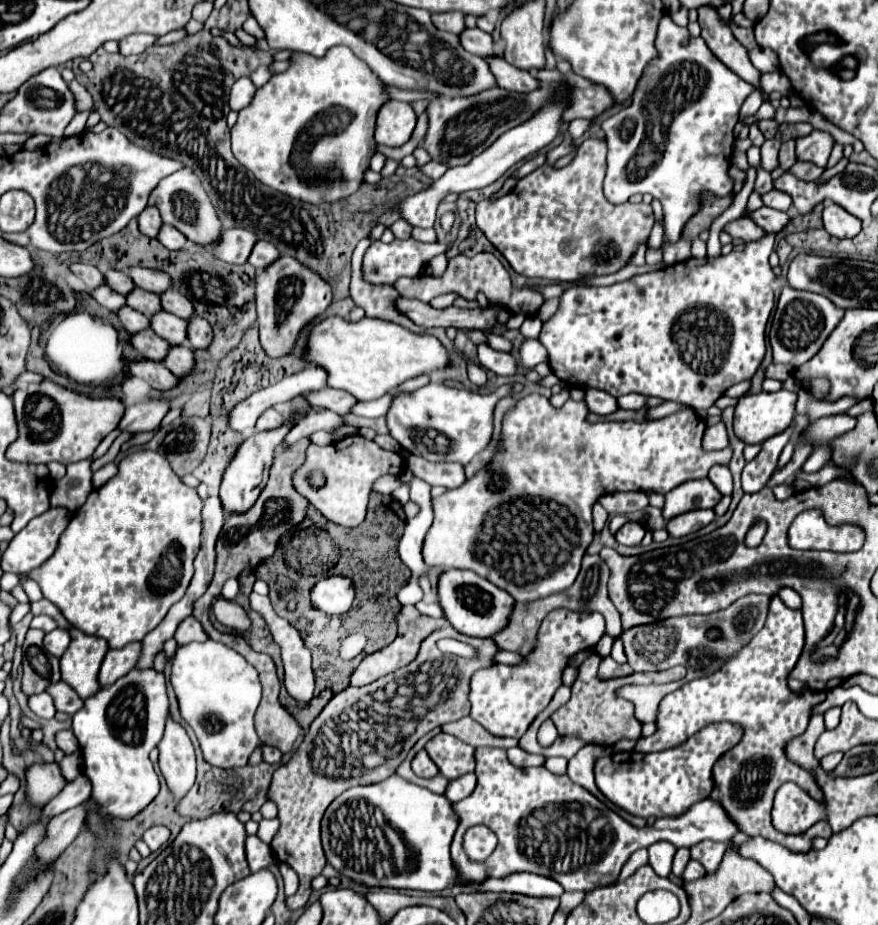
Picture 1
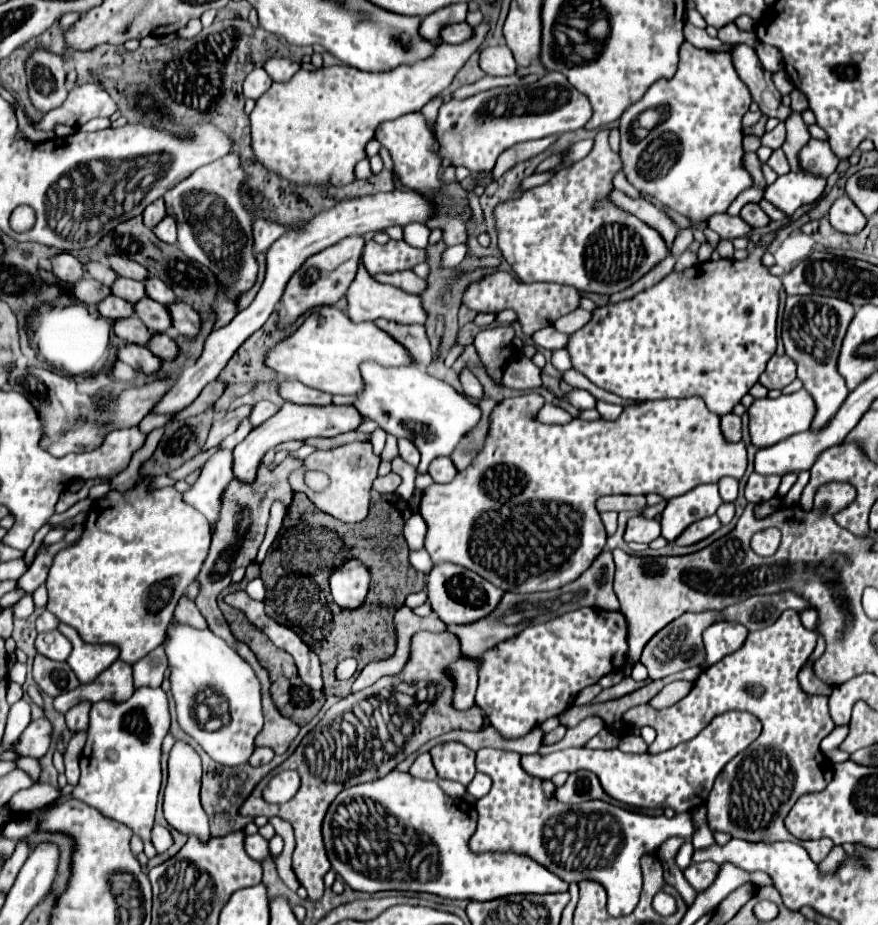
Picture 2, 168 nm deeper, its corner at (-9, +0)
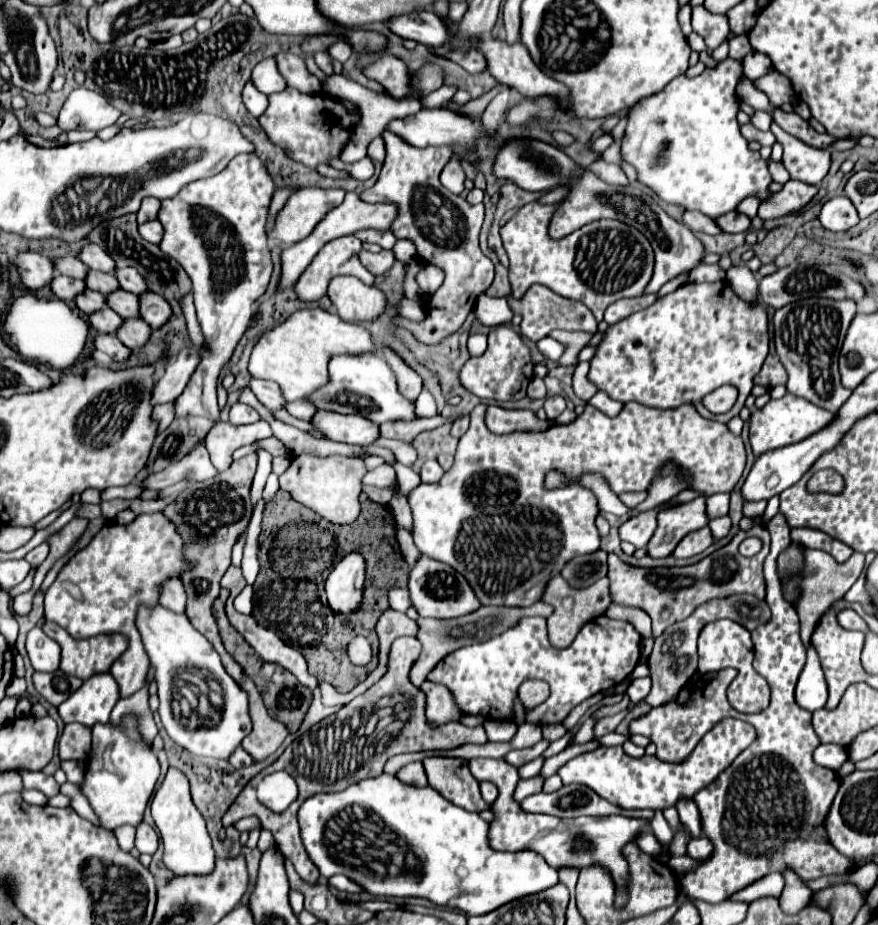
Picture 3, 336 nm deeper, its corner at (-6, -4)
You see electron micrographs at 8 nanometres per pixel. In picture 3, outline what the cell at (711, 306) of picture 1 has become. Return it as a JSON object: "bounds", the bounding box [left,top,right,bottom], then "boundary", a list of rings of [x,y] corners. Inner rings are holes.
{"bounds":[589,281,769,423],"boundary":[[[725,281],[683,285],[645,311],[611,325],[591,359],[589,379],[623,403],[635,401],[657,409],[689,403],[705,419],[727,423],[743,409],[753,377],[769,353],[767,327],[767,307],[747,305]],[[721,385],[735,385],[739,397],[731,411],[713,415],[701,399]]]}

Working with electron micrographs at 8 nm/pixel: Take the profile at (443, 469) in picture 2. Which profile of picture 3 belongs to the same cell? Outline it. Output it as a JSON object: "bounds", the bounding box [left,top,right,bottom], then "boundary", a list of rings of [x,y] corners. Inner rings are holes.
{"bounds":[419,459,445,483],"boundary":[[[431,459],[431,461],[425,461],[423,463],[419,477],[421,477],[423,483],[435,483],[435,481],[439,481],[443,477],[443,473],[445,471],[441,469],[441,465],[435,459]]]}

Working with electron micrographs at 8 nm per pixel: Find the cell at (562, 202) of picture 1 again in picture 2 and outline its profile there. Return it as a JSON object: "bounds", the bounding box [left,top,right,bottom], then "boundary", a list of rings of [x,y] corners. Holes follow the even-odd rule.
{"bounds":[494,131,668,295],"boundary":[[[598,131],[594,137],[594,147],[584,159],[560,169],[548,183],[528,189],[518,199],[508,199],[494,207],[498,247],[524,283],[554,281],[572,285],[580,291],[612,295],[630,287],[662,257],[668,255],[666,241],[662,241],[662,235],[654,227],[644,225],[642,219],[626,213],[624,209],[618,209],[618,205],[610,201],[610,193],[614,191],[612,179],[620,167],[620,155],[614,153],[608,145],[608,131]]]}

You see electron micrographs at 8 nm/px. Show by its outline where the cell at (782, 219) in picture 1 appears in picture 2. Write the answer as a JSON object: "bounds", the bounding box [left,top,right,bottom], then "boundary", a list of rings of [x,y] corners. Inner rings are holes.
{"bounds":[740,203,770,229],"boundary":[[[748,203],[748,205],[744,205],[742,211],[740,211],[740,217],[742,217],[748,225],[752,225],[752,227],[756,227],[756,229],[770,225],[770,217],[760,209],[758,203]]]}

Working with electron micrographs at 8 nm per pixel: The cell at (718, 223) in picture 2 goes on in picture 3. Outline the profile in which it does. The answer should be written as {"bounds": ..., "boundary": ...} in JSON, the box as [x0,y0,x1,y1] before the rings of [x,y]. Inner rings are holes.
{"bounds":[683,211,721,235],"boundary":[[[685,211],[683,213],[683,225],[687,225],[691,231],[703,231],[703,233],[707,233],[707,235],[717,235],[717,233],[721,233],[719,231],[719,227],[715,225],[715,221],[711,219],[711,217],[707,217],[707,215],[703,215],[703,213],[699,213],[699,211]]]}

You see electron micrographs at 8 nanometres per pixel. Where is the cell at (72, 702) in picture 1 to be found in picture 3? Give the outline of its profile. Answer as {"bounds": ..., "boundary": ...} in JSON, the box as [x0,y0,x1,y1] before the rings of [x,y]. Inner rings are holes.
{"bounds":[59,723,91,761],"boundary":[[[69,723],[59,739],[59,759],[61,761],[81,761],[87,759],[91,751],[91,729],[79,723]]]}

